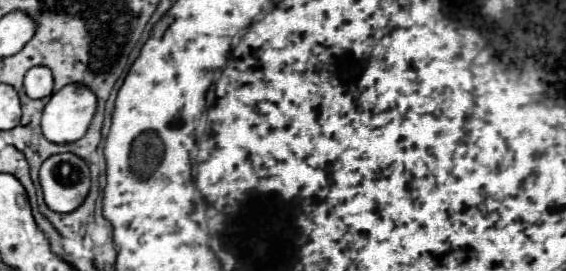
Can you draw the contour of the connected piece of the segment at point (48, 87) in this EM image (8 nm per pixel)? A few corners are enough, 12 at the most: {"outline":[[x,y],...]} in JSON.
{"outline":[[34,66],[24,76],[30,98],[52,94],[54,78],[46,66]]}

